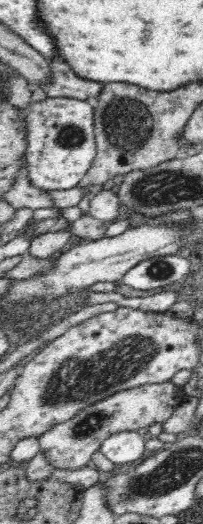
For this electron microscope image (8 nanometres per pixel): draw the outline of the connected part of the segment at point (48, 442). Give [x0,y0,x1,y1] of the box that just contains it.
[38,380,186,471]

